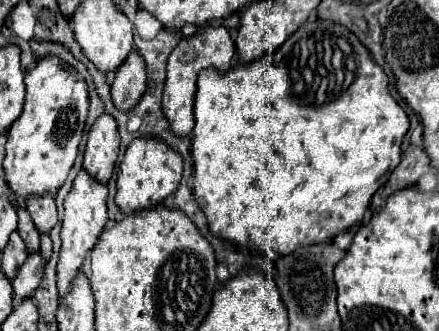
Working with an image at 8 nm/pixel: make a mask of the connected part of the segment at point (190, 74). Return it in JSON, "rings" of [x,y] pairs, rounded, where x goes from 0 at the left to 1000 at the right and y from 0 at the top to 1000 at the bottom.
{"rings":[[[456,79],[442,109],[415,115],[405,139],[392,151],[383,175],[383,218],[378,218],[378,254],[374,254],[374,290],[369,290],[369,338],[378,363],[387,369],[387,387],[405,411],[428,411],[442,387],[442,266],[446,266],[446,236],[460,211],[487,205],[497,218],[519,218],[524,187],[538,163],[533,127],[510,79]]]}

